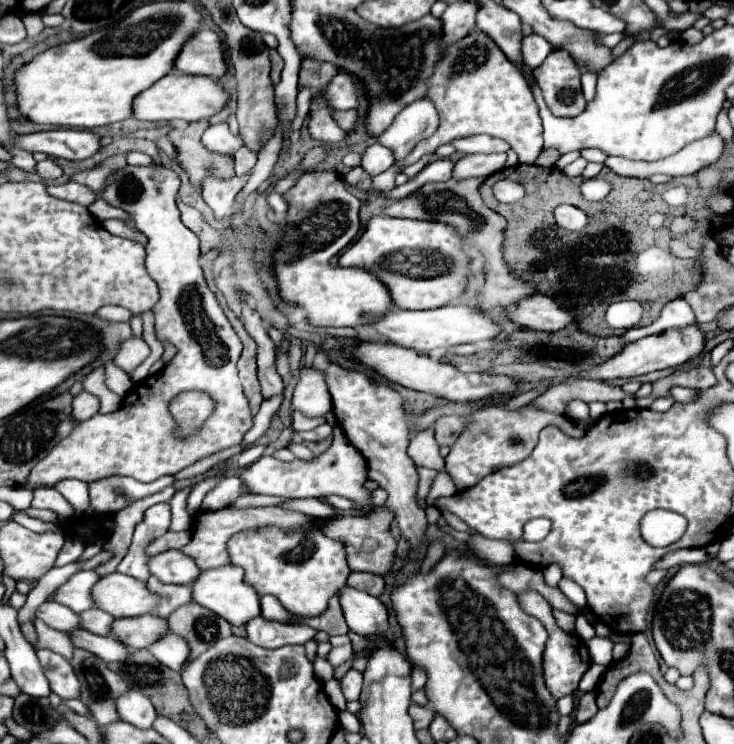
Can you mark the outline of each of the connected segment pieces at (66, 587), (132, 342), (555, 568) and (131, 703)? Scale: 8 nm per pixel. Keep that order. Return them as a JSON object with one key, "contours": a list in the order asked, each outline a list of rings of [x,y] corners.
{"contours":[[[[95,570],[89,572],[77,572],[71,576],[63,586],[59,586],[53,592],[53,600],[71,608],[73,612],[83,612],[93,608],[93,598],[91,598],[91,586],[99,580],[99,574]]],[[[133,336],[133,338],[129,338],[129,340],[125,340],[125,342],[121,344],[121,348],[119,348],[117,356],[115,356],[115,364],[117,364],[119,368],[123,368],[127,374],[131,374],[133,368],[135,368],[137,364],[141,364],[147,356],[149,356],[149,346],[147,346],[147,342],[145,342],[143,338]]],[[[558,564],[549,565],[544,571],[543,576],[545,582],[551,586],[558,586],[559,581],[563,577],[562,570]]],[[[129,690],[127,694],[123,694],[123,698],[119,698],[117,702],[117,710],[119,710],[121,720],[137,728],[151,728],[157,718],[157,712],[151,700],[139,690]]]]}

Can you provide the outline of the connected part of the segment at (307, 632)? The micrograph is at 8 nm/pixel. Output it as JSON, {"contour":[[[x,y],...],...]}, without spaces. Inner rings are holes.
{"contour":[[[263,616],[253,618],[247,624],[247,638],[263,648],[281,648],[285,644],[305,644],[315,638],[315,630],[299,624],[279,624]]]}

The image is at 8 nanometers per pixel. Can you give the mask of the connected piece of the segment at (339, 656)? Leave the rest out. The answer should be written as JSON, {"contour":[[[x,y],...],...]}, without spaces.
{"contour":[[[345,644],[345,646],[335,646],[335,648],[329,652],[327,662],[329,662],[333,668],[337,668],[339,664],[347,662],[349,658],[353,658],[353,648],[351,648],[351,644]]]}

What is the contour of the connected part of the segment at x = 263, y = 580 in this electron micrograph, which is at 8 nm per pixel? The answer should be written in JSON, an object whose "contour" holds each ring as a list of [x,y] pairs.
{"contour":[[[315,522],[303,524],[299,530],[283,530],[279,526],[263,526],[243,530],[229,538],[227,552],[235,566],[243,566],[245,582],[259,594],[273,594],[281,600],[285,610],[299,616],[317,616],[327,610],[329,598],[335,596],[349,578],[345,546],[323,534]]]}

